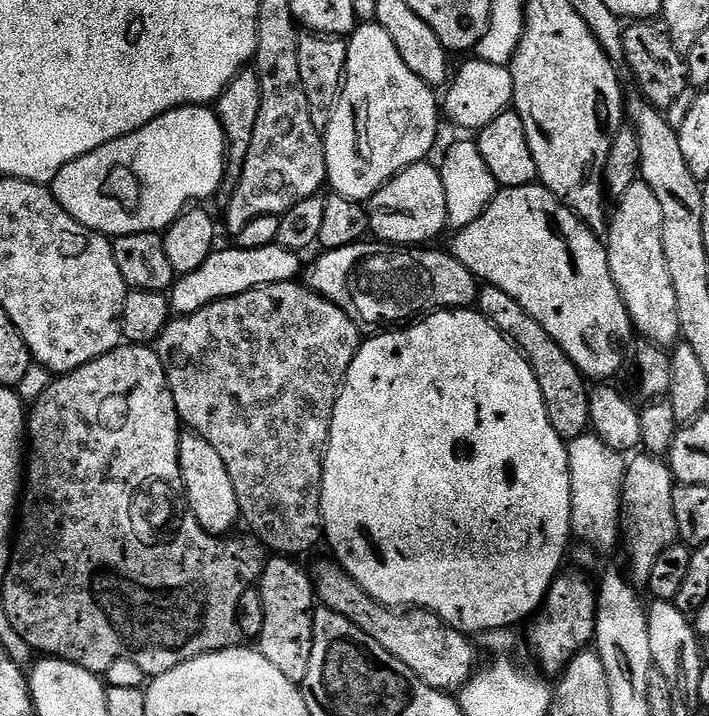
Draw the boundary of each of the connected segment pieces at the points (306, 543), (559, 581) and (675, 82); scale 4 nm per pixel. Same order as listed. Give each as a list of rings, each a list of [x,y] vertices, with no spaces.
[[[289,282],[287,284],[274,284],[271,288],[255,288],[250,290],[246,294],[241,296],[235,296],[229,300],[219,300],[214,302],[210,306],[206,306],[202,310],[198,310],[194,314],[189,316],[176,316],[175,318],[169,319],[168,325],[165,326],[164,332],[160,336],[159,340],[156,341],[154,347],[156,353],[160,355],[160,361],[162,366],[166,370],[166,378],[168,379],[168,385],[170,390],[174,394],[174,406],[178,410],[181,421],[185,425],[188,424],[195,435],[206,438],[206,442],[210,442],[210,446],[214,446],[214,450],[218,450],[218,455],[222,457],[222,462],[226,462],[226,470],[230,474],[230,482],[234,482],[234,494],[238,494],[238,506],[240,507],[240,514],[243,523],[248,523],[252,527],[251,535],[255,539],[259,540],[261,545],[265,549],[271,550],[276,554],[283,554],[289,558],[299,557],[299,552],[308,552],[316,543],[321,543],[322,540],[322,529],[324,527],[324,519],[320,517],[320,487],[322,486],[322,474],[324,473],[324,452],[328,449],[328,439],[330,438],[330,426],[332,425],[332,415],[334,414],[334,406],[336,405],[336,400],[340,397],[340,387],[344,384],[344,379],[348,373],[348,368],[352,365],[352,360],[356,356],[356,351],[359,350],[362,343],[362,335],[356,329],[357,321],[353,319],[351,315],[341,305],[333,304],[332,301],[324,299],[319,292],[313,292],[311,287],[304,286],[304,288],[299,288],[299,283]]]
[[[566,572],[557,575],[553,580],[542,607],[531,621],[533,624],[528,636],[526,632],[527,643],[528,640],[532,643],[532,652],[540,663],[539,671],[552,678],[559,677],[576,653],[585,651],[593,643],[596,635],[597,589],[593,581],[591,584],[582,573]]]
[[[655,19],[637,20],[629,23],[624,28],[624,54],[622,60],[623,63],[628,63],[628,68],[632,71],[637,86],[640,87],[639,95],[654,108],[668,110],[671,104],[676,104],[683,98],[684,91],[689,91],[688,66],[685,57],[678,50],[674,50],[674,42],[670,38],[667,28]]]

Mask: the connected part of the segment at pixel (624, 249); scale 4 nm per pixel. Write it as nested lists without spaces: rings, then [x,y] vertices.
[[[639,178],[620,196],[616,206],[616,213],[610,216],[606,247],[610,274],[622,294],[622,302],[626,302],[633,329],[639,335],[641,332],[647,343],[675,345],[681,339],[680,319],[674,282],[670,282],[670,266],[666,266],[662,205],[654,198],[654,190]]]

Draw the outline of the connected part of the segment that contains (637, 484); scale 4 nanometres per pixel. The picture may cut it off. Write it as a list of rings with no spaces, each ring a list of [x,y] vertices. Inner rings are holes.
[[[636,454],[624,465],[622,500],[626,505],[626,515],[622,520],[622,532],[626,540],[628,536],[628,564],[632,567],[630,576],[637,585],[647,585],[650,578],[650,566],[658,562],[662,550],[677,543],[678,522],[674,519],[676,485],[667,459],[659,455]]]

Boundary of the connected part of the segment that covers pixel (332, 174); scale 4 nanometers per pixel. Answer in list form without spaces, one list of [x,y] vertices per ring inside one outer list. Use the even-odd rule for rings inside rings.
[[[364,22],[347,37],[348,57],[344,71],[344,84],[340,88],[340,96],[336,100],[336,108],[327,128],[323,129],[325,150],[325,174],[327,187],[342,198],[367,202],[384,184],[391,182],[398,173],[406,170],[411,164],[427,161],[436,144],[436,131],[440,128],[442,112],[438,107],[436,96],[430,85],[406,62],[402,62],[402,54],[398,54],[398,46],[394,46],[394,38],[386,34],[381,24]]]

